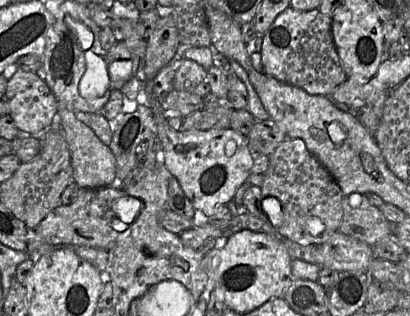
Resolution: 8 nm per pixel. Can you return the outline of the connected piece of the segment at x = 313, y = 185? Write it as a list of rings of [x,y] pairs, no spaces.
[[[287,138],[275,149],[275,151],[269,156],[269,159],[270,159],[269,169],[267,171],[264,182],[261,186],[261,198],[262,198],[261,205],[262,205],[262,209],[263,209],[263,200],[267,197],[275,197],[280,201],[282,210],[283,210],[283,221],[282,221],[281,225],[279,225],[277,228],[275,228],[275,230],[277,230],[277,232],[281,236],[286,237],[286,238],[288,238],[296,243],[302,244],[302,245],[321,245],[321,244],[323,244],[334,233],[339,231],[339,228],[341,226],[342,219],[343,219],[344,196],[342,194],[341,188],[339,187],[338,183],[330,175],[330,173],[326,170],[326,168],[317,160],[317,158],[308,150],[305,142],[302,139]]]

